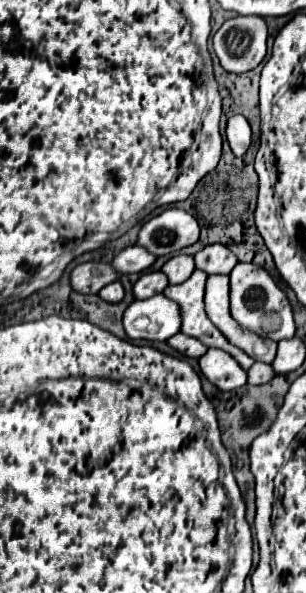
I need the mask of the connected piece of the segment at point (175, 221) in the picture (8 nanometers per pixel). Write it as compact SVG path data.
M166 209L142 225L138 233L138 245L146 247L154 255L170 255L194 245L198 237L200 225L194 215L182 209Z

